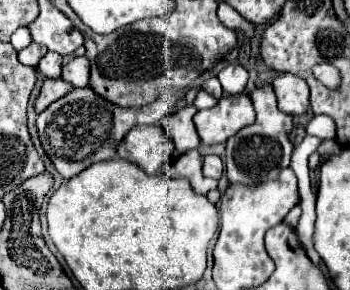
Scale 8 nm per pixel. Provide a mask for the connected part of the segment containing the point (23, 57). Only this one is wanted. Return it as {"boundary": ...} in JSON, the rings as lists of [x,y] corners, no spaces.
{"boundary":[[[31,43],[27,45],[25,49],[19,51],[19,61],[23,65],[29,65],[29,67],[37,67],[37,63],[41,61],[41,57],[47,53],[47,49],[43,45],[37,45],[37,43]]]}

